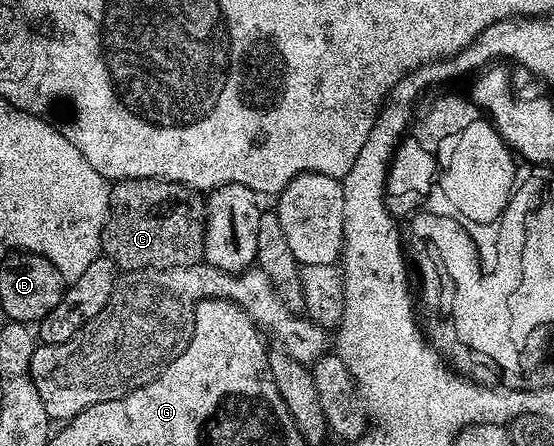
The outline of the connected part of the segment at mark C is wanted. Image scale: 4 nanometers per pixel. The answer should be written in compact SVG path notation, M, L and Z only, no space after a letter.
M118 180L108 193L108 217L102 230L100 247L117 269L141 272L151 268L177 268L204 260L204 222L206 200L197 189L172 180Z

